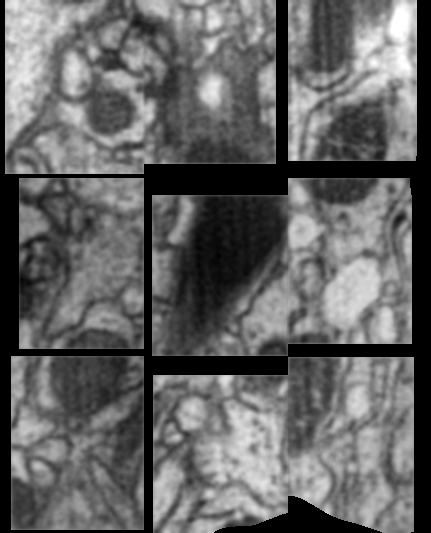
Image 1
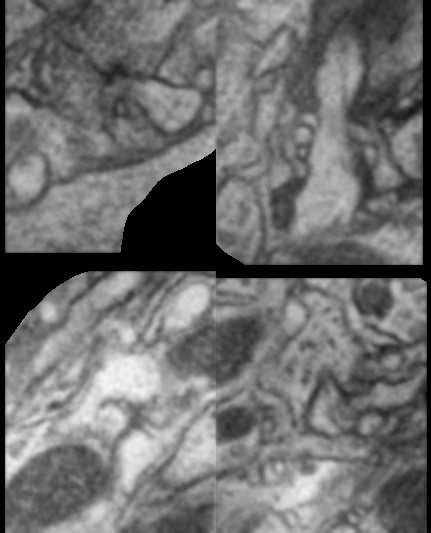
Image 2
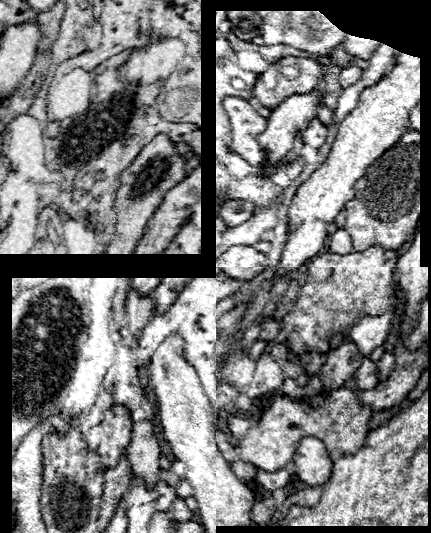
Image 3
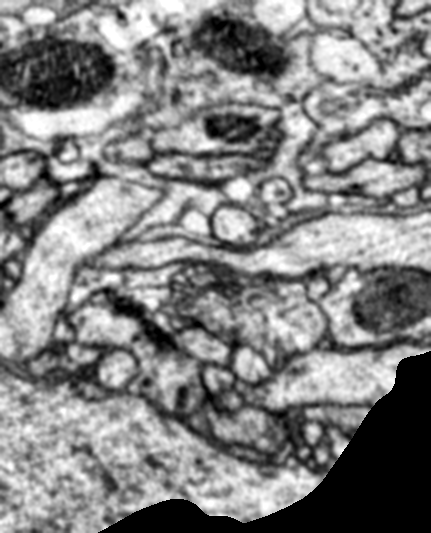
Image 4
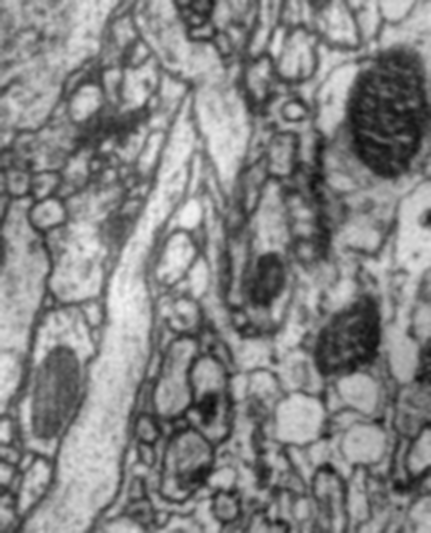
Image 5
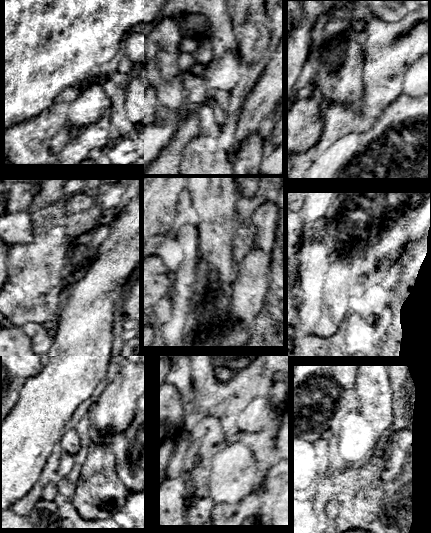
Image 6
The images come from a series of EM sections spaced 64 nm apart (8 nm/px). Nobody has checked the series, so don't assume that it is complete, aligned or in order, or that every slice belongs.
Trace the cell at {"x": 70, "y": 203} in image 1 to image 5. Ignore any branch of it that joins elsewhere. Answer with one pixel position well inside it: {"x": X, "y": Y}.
{"x": 18, "y": 183}

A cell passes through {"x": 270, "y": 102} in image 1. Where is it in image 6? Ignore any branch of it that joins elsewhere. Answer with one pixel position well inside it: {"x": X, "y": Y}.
{"x": 299, "y": 131}

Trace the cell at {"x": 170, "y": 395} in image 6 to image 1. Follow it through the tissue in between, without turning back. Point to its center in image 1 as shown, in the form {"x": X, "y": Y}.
{"x": 194, "y": 413}

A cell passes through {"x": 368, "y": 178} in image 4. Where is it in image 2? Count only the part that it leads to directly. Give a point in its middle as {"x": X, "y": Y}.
{"x": 384, "y": 394}

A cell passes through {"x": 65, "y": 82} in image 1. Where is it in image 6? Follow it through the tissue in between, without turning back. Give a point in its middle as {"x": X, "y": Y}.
{"x": 89, "y": 109}

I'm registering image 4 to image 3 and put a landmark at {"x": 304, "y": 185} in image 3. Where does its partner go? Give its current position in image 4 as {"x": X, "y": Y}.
{"x": 345, "y": 220}

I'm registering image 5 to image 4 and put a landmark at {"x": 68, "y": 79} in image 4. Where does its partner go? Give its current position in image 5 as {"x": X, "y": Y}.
{"x": 380, "y": 132}

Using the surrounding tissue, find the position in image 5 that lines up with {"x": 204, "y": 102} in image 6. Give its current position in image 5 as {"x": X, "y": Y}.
{"x": 206, "y": 50}

